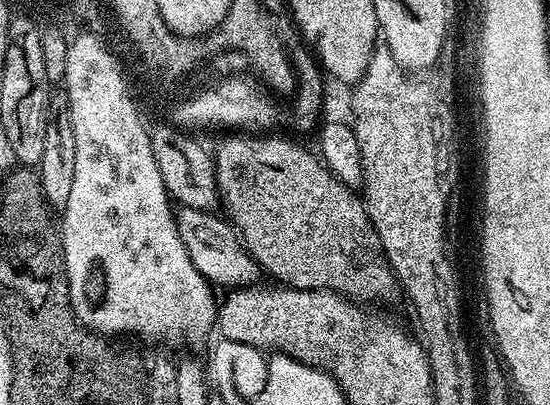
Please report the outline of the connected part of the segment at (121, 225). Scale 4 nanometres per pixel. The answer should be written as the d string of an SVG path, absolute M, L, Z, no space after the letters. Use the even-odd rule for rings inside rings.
M80 38L75 43L74 49L68 51L70 62L66 65L66 77L64 79L64 92L68 96L68 108L72 116L72 132L76 135L76 177L72 179L72 192L68 196L66 209L60 214L60 237L62 239L62 259L66 262L66 279L68 280L68 292L70 293L70 307L74 315L87 330L99 336L118 336L114 334L135 334L146 342L182 342L187 338L190 342L198 342L206 338L216 326L219 303L214 302L215 287L207 282L196 264L188 256L184 244L180 240L180 232L176 228L174 219L176 210L172 205L172 199L166 192L166 185L160 176L160 168L156 168L156 156L152 152L150 143L150 130L142 134L139 126L140 120L134 118L134 110L130 102L123 97L121 78L118 77L118 69L114 67L113 58L99 46L94 38Z

